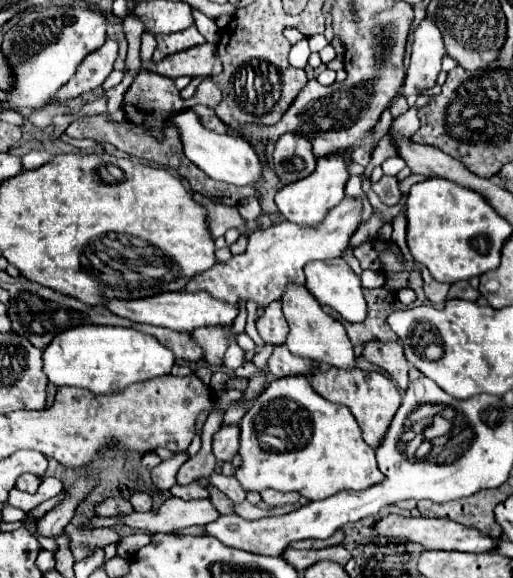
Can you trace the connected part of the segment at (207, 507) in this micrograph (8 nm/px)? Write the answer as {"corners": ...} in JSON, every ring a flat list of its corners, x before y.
{"corners":[[167,498,157,510,149,512,133,512,123,518,93,518,89,526,115,526,127,524,147,532,175,532,181,528,189,528,195,524,209,524,217,520,219,512,213,506,211,498,201,500,183,500,183,498]]}

